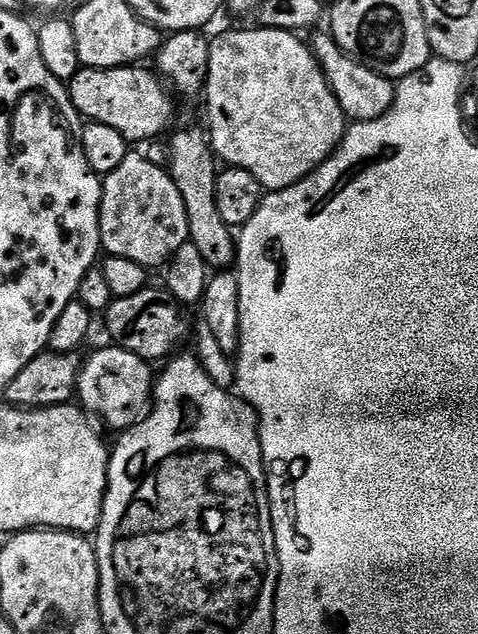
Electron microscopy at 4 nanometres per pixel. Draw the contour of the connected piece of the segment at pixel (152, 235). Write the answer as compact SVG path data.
M130 152L114 172L103 175L100 187L100 244L113 258L134 260L134 264L145 268L167 267L168 263L189 241L186 204L182 204L182 192L174 184L171 173L156 162L151 162L144 154Z

